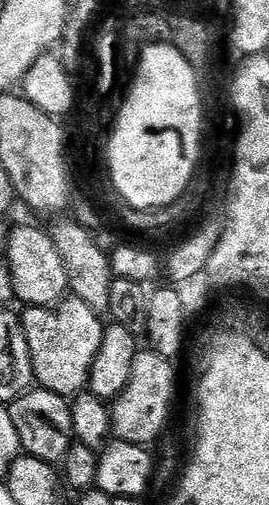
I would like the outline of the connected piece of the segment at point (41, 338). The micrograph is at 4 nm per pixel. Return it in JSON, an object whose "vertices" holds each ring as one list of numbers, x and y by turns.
{"vertices":[[66,296,53,306,31,306,20,315,21,327,31,348,31,364,36,385,69,400,89,385,91,364,103,342,106,323,83,300]]}

